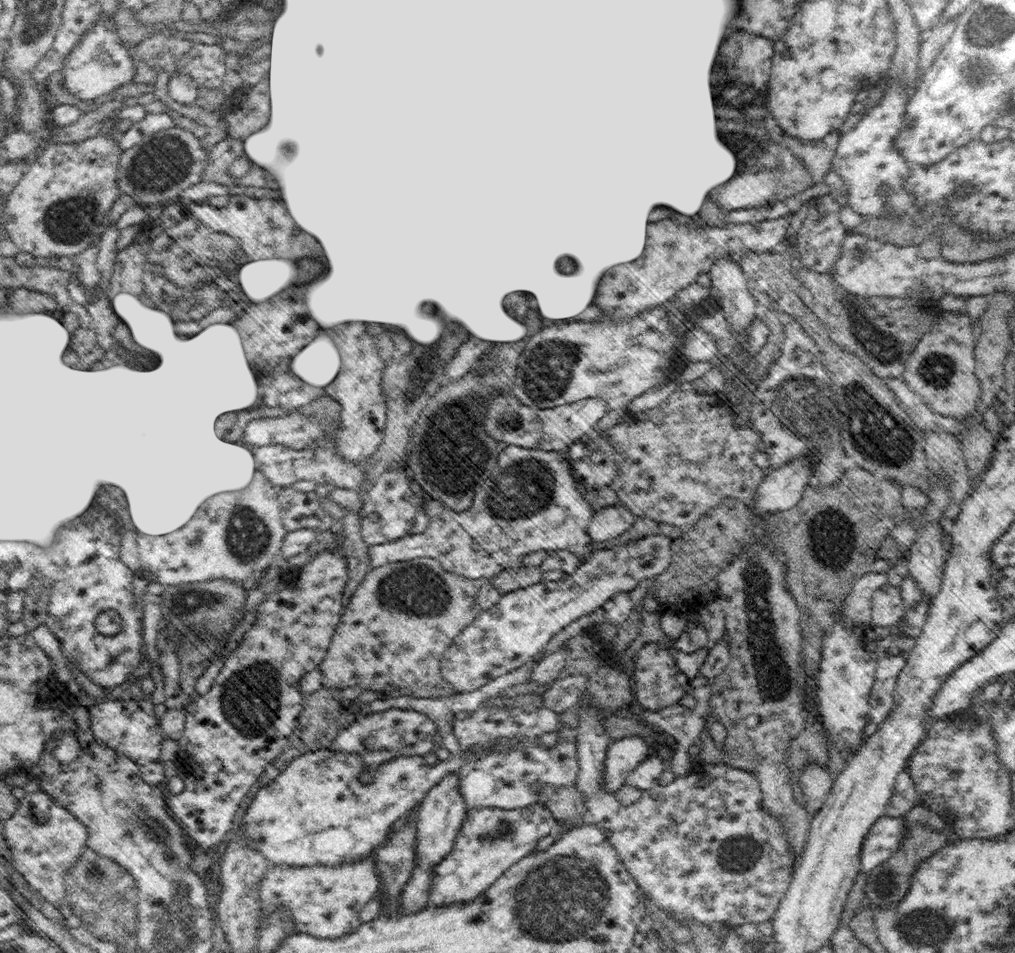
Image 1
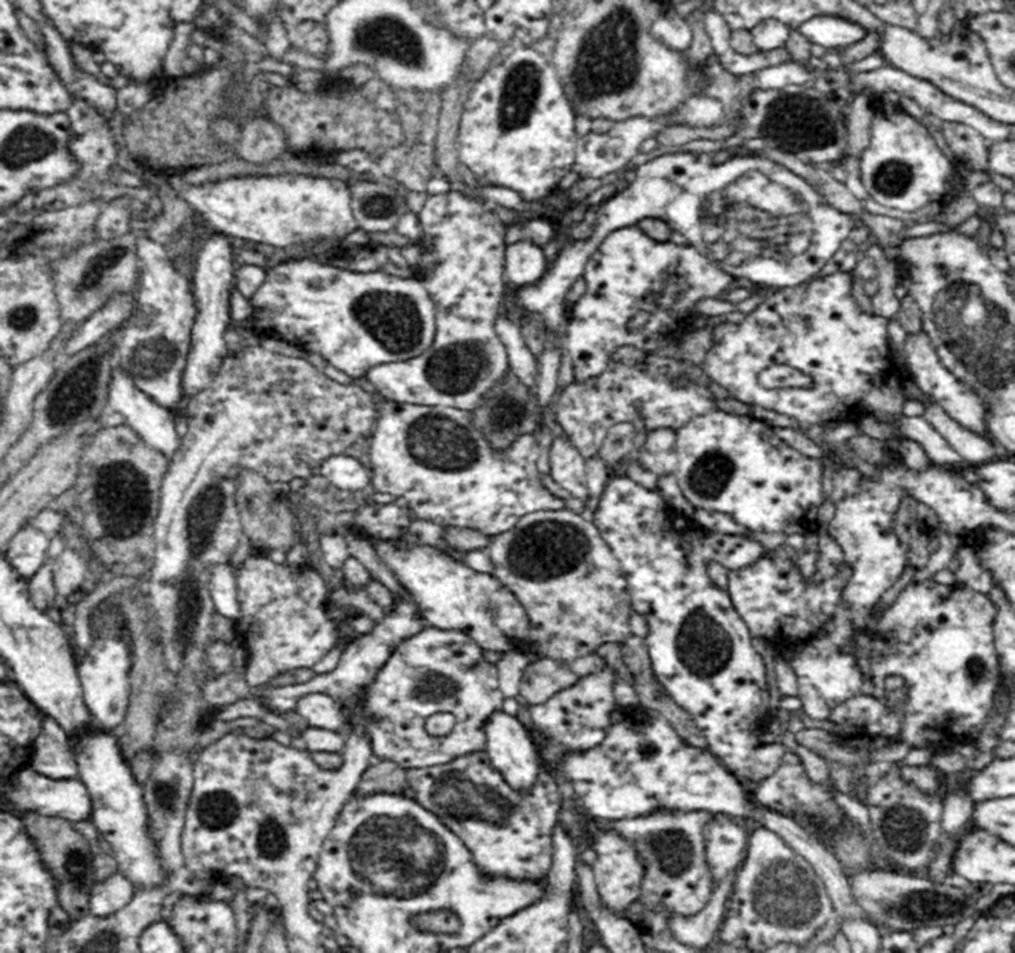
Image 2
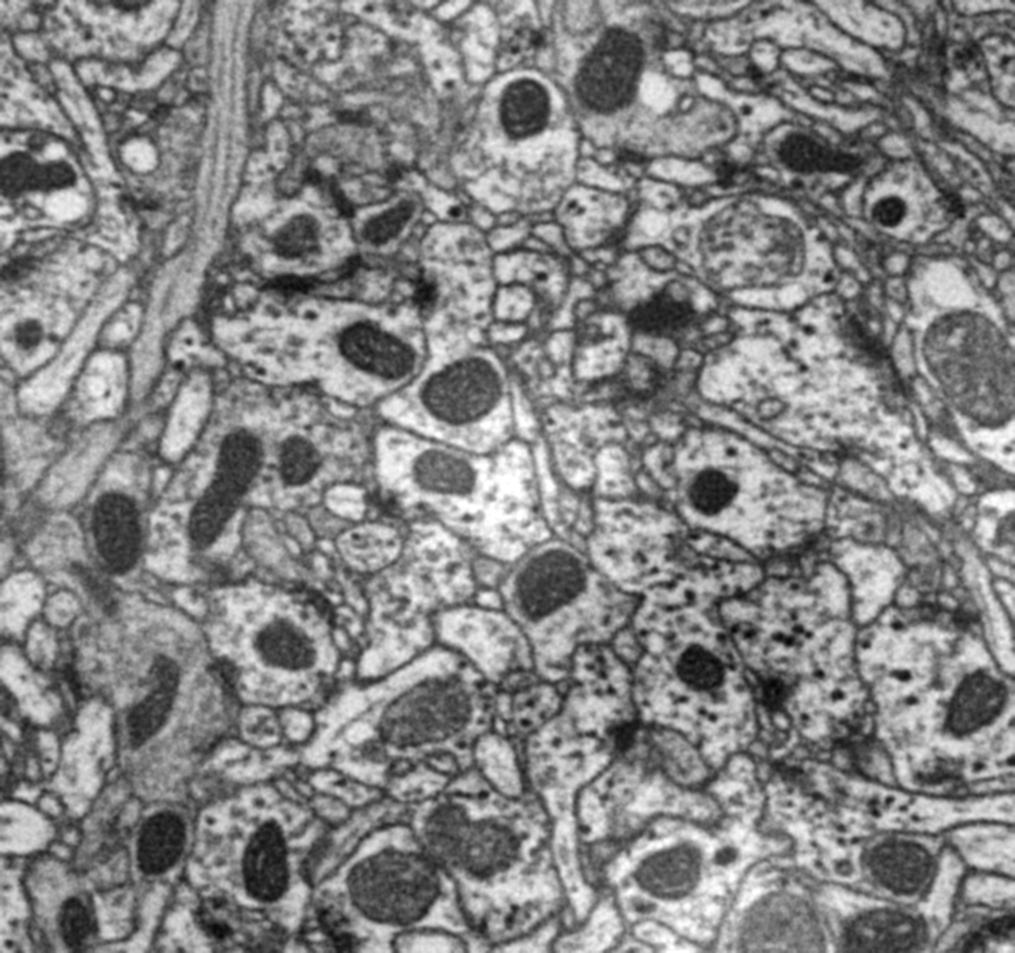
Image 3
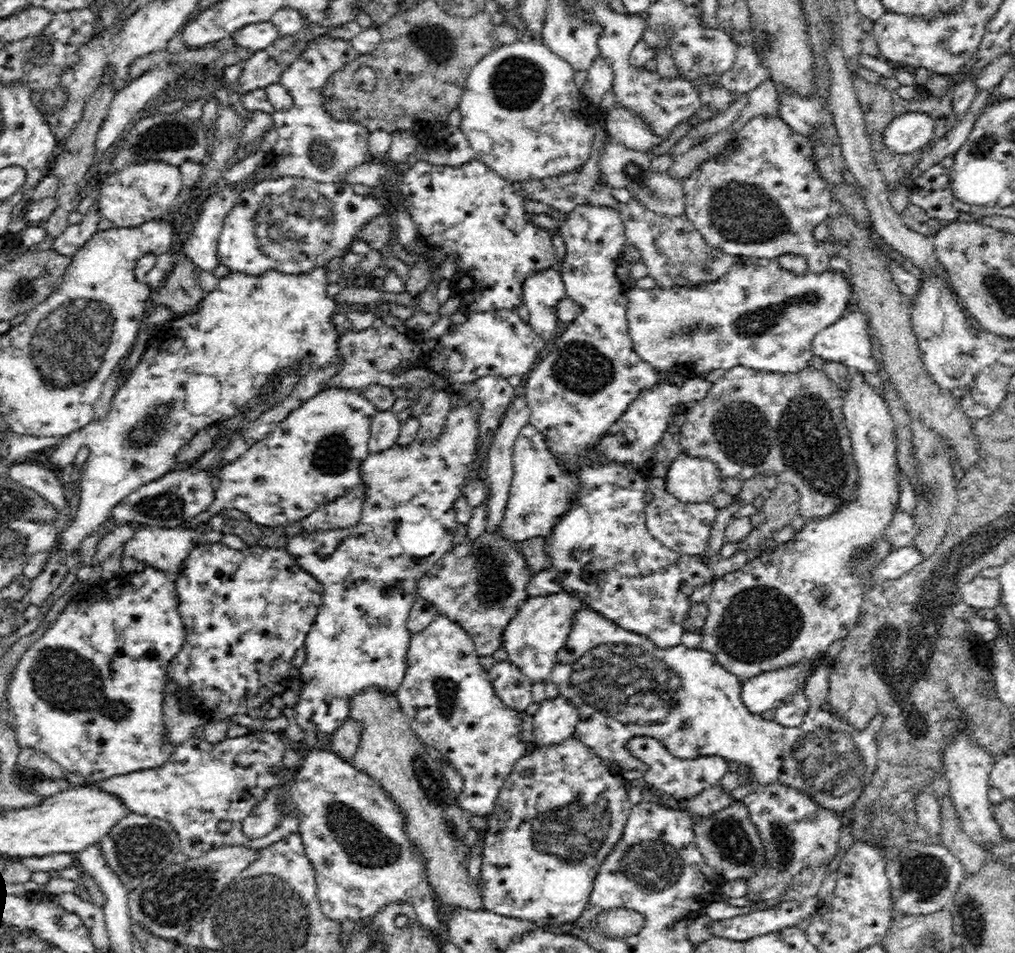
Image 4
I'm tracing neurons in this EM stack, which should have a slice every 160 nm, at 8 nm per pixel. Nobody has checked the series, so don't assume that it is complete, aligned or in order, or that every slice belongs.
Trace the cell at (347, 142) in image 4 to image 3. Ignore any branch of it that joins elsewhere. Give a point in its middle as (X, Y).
(756, 113)

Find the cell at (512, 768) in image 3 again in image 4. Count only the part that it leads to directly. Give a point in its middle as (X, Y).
(556, 719)

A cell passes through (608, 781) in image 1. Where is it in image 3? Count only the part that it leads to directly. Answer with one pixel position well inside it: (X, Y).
(297, 725)

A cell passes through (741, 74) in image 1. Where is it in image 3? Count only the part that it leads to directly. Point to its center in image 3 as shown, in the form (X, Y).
(189, 17)

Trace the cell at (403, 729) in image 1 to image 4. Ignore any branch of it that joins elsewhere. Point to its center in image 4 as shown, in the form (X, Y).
(513, 689)

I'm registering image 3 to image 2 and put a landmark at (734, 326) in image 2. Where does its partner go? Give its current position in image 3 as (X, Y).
(731, 356)

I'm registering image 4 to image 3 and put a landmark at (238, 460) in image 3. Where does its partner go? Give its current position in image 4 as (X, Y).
(807, 440)

